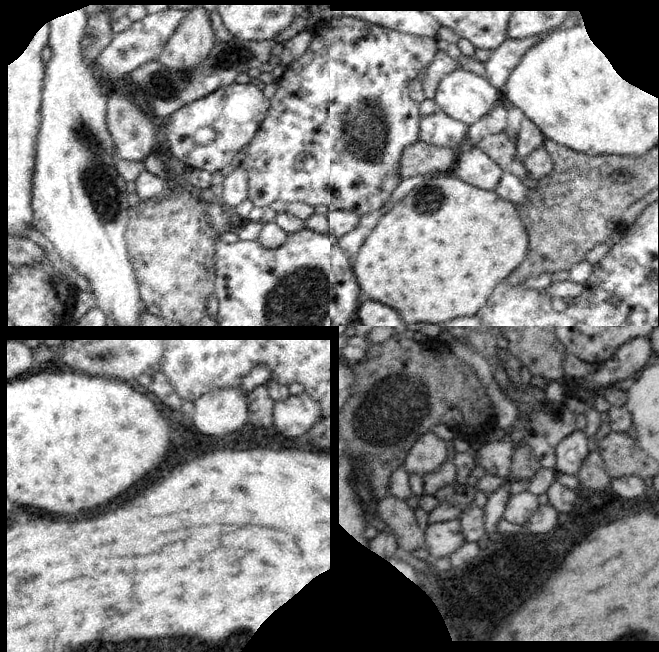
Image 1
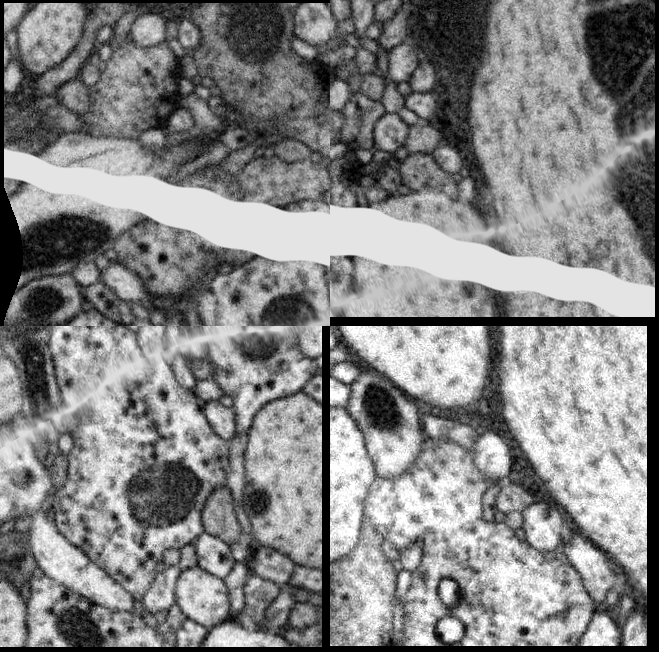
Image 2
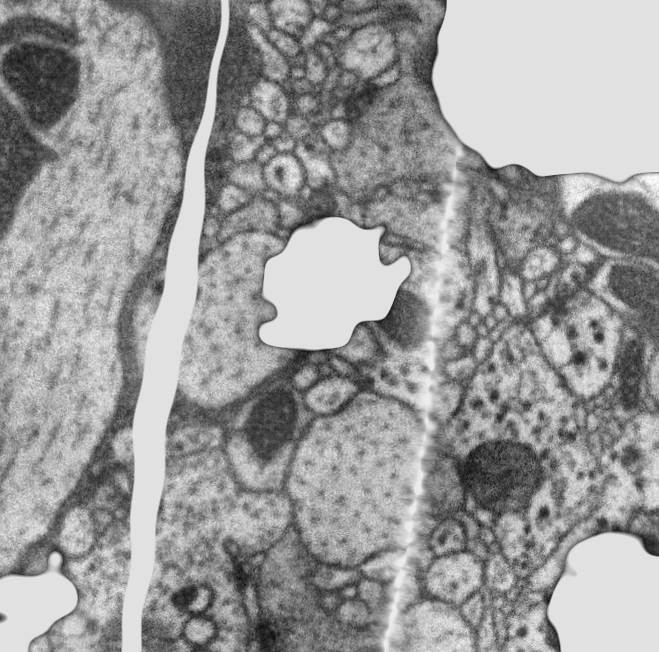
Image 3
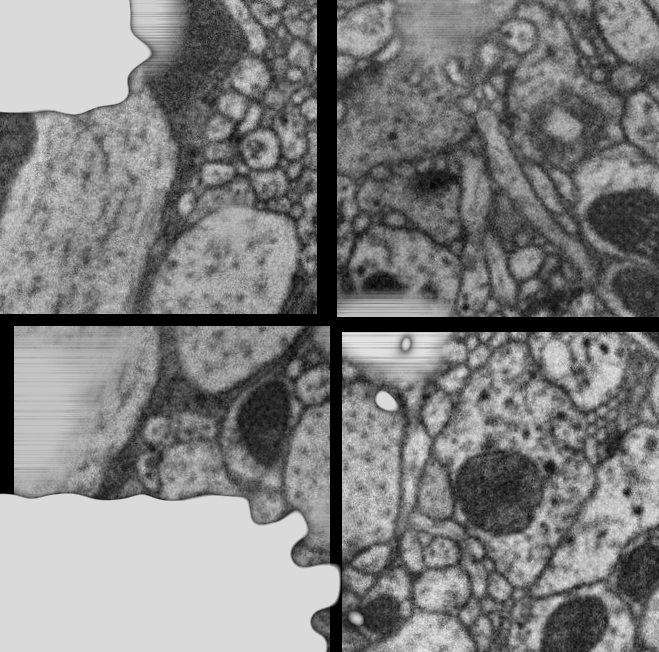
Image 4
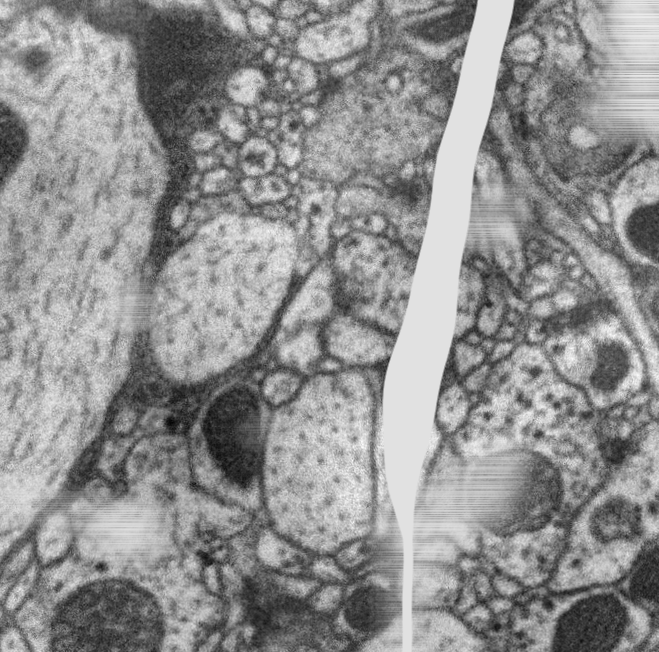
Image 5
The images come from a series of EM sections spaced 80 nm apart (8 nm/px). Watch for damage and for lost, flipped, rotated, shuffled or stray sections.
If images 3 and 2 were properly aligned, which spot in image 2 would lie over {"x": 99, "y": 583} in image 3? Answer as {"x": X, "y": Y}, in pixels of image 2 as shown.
{"x": 527, "y": 583}

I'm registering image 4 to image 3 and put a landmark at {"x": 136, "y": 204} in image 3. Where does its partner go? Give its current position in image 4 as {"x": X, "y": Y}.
{"x": 137, "y": 185}

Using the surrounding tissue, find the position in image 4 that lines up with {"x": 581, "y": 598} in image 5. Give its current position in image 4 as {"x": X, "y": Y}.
{"x": 566, "y": 601}

